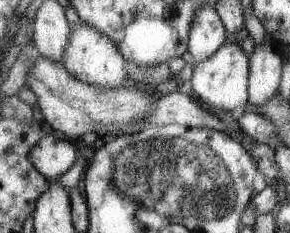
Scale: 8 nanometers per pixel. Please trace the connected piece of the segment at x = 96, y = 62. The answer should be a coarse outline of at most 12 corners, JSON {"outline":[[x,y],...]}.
{"outline":[[80,23],[64,66],[82,83],[125,87],[129,61],[102,31]]}

